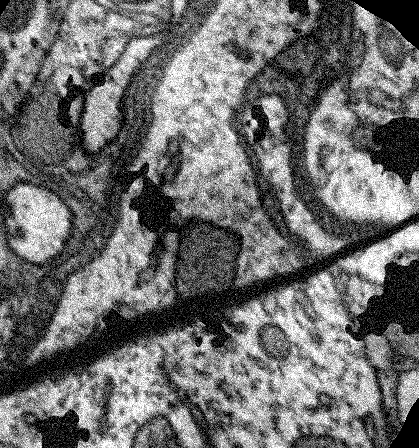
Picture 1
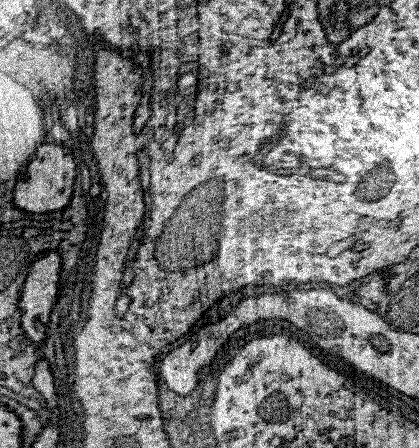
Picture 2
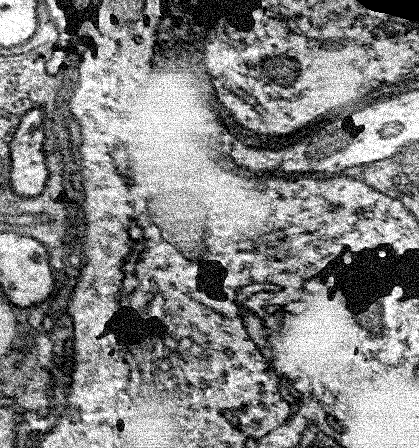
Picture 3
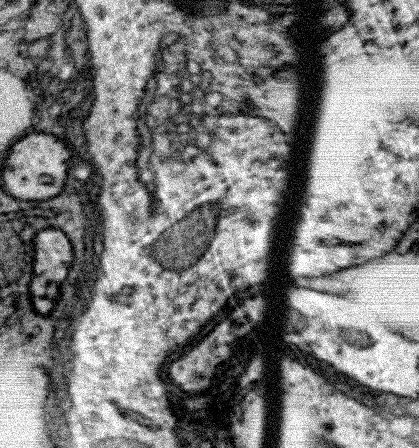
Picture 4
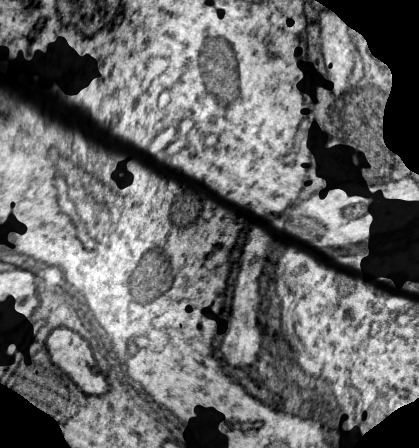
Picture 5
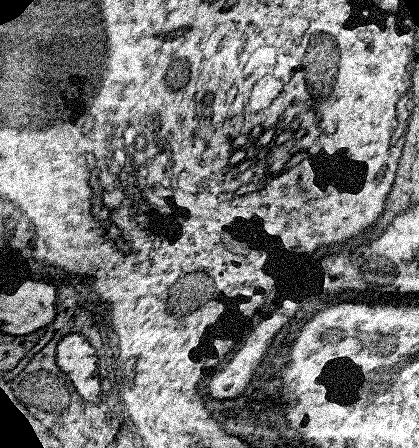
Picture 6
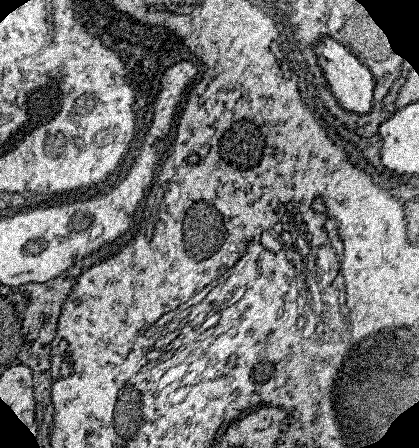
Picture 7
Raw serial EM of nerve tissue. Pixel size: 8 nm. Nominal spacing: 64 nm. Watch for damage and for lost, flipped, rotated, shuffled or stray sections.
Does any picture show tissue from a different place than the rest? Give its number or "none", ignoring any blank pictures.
none

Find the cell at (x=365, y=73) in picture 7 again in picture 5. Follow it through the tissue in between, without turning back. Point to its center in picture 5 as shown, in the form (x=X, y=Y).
(x=68, y=350)

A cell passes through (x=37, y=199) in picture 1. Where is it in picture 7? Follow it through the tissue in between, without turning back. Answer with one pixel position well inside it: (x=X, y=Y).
(x=413, y=137)

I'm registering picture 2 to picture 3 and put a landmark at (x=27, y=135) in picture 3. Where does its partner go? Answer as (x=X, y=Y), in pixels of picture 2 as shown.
(x=29, y=300)

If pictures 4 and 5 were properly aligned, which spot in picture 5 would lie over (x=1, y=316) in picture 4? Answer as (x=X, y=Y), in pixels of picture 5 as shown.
(x=92, y=425)

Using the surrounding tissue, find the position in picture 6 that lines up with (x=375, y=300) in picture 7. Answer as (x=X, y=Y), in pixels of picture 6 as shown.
(x=51, y=160)

